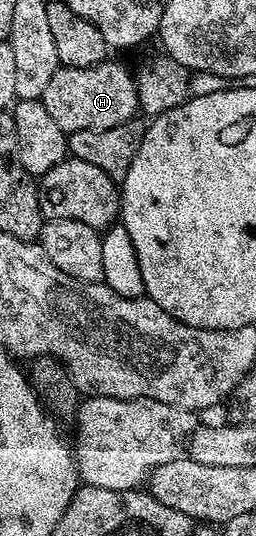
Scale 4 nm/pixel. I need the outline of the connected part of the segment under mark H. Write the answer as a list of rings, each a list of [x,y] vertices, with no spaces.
[[[114,59],[93,67],[61,67],[49,79],[41,98],[45,111],[65,134],[86,129],[108,129],[132,120],[140,112],[136,78]]]

